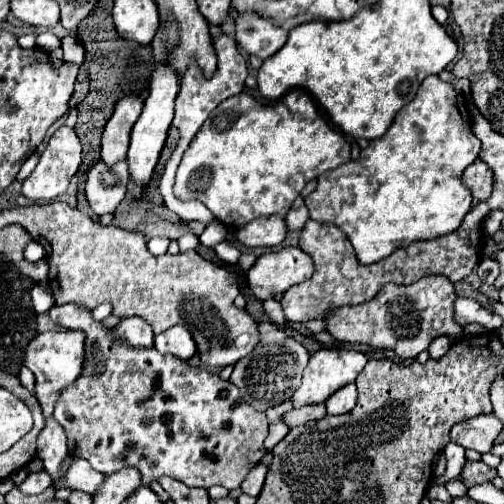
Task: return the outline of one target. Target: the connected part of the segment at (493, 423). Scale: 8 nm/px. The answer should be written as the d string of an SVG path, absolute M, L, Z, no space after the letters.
M482 414L466 422L458 422L450 432L450 440L464 448L472 448L478 450L480 454L486 454L490 452L492 442L500 434L500 430L502 430L502 422L494 414L486 414L486 416Z

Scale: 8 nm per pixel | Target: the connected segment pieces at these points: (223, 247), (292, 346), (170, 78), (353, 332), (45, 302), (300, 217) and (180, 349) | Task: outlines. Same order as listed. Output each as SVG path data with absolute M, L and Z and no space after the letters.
M220 242L220 244L216 244L216 254L218 254L218 258L222 258L224 262L230 262L230 264L236 264L238 262L238 258L240 258L240 250L236 248L236 246L232 246L230 242Z
M270 322L258 324L258 332L260 332L260 342L256 350L252 352L252 356L248 354L246 358L240 358L236 362L230 380L242 390L242 398L246 404L250 404L256 410L268 410L292 398L294 390L300 386L302 372L308 364L310 354L298 340L288 338L282 330L278 330Z
M160 64L152 70L150 76L150 94L146 98L144 110L140 114L140 118L136 120L134 128L132 128L132 140L130 140L130 150L128 150L128 166L130 166L130 176L134 178L136 184L146 186L152 178L152 170L158 162L160 150L166 142L166 132L170 128L170 122L174 118L174 98L180 90L180 78L178 72L172 66Z
M424 276L408 286L390 282L370 302L326 310L324 324L340 342L378 346L382 350L392 350L402 360L408 360L426 350L436 336L448 336L452 340L462 336L462 326L454 322L454 300L454 284L446 276Z
M36 284L32 288L32 302L34 302L34 308L36 312L46 312L54 306L54 300L52 300L52 294L50 294L50 288L46 284Z
M298 196L286 216L286 224L288 224L288 230L302 230L302 226L306 224L306 220L310 218L308 214L308 208L304 204L304 198Z
M172 326L154 338L154 348L162 354L174 354L182 360L188 360L196 354L196 342L186 326Z

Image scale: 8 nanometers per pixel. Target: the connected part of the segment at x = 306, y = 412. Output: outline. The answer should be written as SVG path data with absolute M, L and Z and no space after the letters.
M318 404L318 406L304 406L304 408L294 408L290 412L284 414L284 420L290 428L306 424L310 420L322 420L326 416L326 406Z

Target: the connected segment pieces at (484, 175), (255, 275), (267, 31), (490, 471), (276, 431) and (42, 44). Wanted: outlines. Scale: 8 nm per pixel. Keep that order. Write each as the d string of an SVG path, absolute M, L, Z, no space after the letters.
M478 158L462 174L462 182L472 190L474 202L482 202L492 194L492 170Z
M288 246L278 252L266 252L266 254L258 256L256 264L248 270L248 286L258 300L268 300L278 294L284 294L290 286L308 280L312 276L312 270L314 270L314 264L308 258L308 254L302 252L300 248Z
M258 14L236 16L236 42L248 52L262 60L274 56L286 42L288 32L274 26L270 20Z
M468 462L460 474L464 484L468 484L468 486L490 482L496 475L496 469L486 466L484 462Z
M278 418L276 422L272 422L270 424L270 432L266 436L266 448L272 450L286 436L286 432L288 432L288 426L282 422L282 418Z
M40 32L36 36L36 46L40 50L46 50L46 52L54 52L56 48L60 48L60 38L52 32Z

